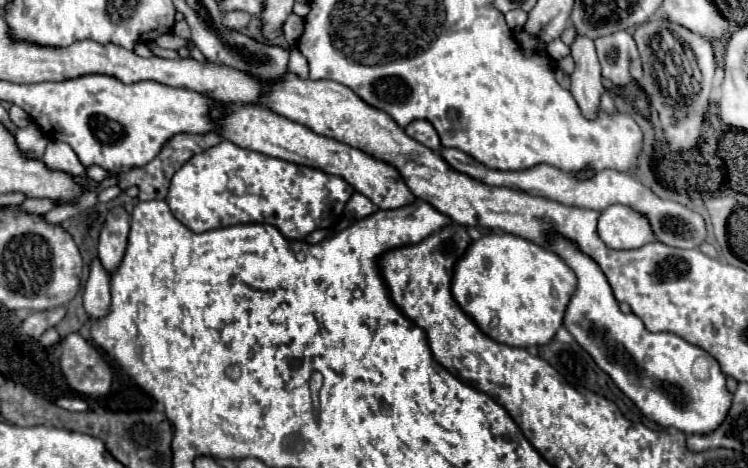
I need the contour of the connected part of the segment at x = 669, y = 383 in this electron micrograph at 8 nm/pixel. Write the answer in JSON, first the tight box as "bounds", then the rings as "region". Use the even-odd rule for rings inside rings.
{"bounds":[550,236,732,434],"region":[[[554,236],[550,248],[578,278],[578,288],[566,308],[564,326],[594,362],[610,374],[616,386],[642,410],[642,414],[660,426],[672,426],[684,434],[708,434],[718,428],[732,402],[732,394],[726,390],[726,376],[720,372],[718,364],[702,348],[692,346],[680,336],[668,332],[652,334],[644,328],[644,322],[638,316],[622,314],[598,264],[582,254],[570,240]],[[700,356],[708,358],[712,364],[706,380],[698,380],[692,372],[692,364]]]}

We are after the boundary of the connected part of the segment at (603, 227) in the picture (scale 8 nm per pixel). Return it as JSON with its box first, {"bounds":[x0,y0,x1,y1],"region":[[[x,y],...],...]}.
{"bounds":[598,204,656,250],"region":[[[620,204],[600,212],[598,234],[614,250],[634,250],[656,242],[654,232],[650,232],[650,220],[642,212]]]}

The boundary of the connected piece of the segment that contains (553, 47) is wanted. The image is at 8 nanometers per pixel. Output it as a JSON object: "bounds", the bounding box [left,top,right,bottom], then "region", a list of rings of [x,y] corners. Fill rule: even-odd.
{"bounds":[546,40,570,60],"region":[[[554,40],[552,44],[548,44],[548,50],[546,50],[554,60],[560,60],[564,56],[570,54],[570,46],[566,46],[562,40]]]}

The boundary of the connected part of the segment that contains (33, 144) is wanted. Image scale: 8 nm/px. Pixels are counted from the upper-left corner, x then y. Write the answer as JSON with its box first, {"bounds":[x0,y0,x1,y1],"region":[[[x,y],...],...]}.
{"bounds":[14,124,48,158],"region":[[[30,124],[26,128],[18,128],[14,136],[16,136],[18,148],[24,150],[30,158],[38,158],[38,156],[44,154],[44,148],[46,148],[48,140],[36,124]]]}

